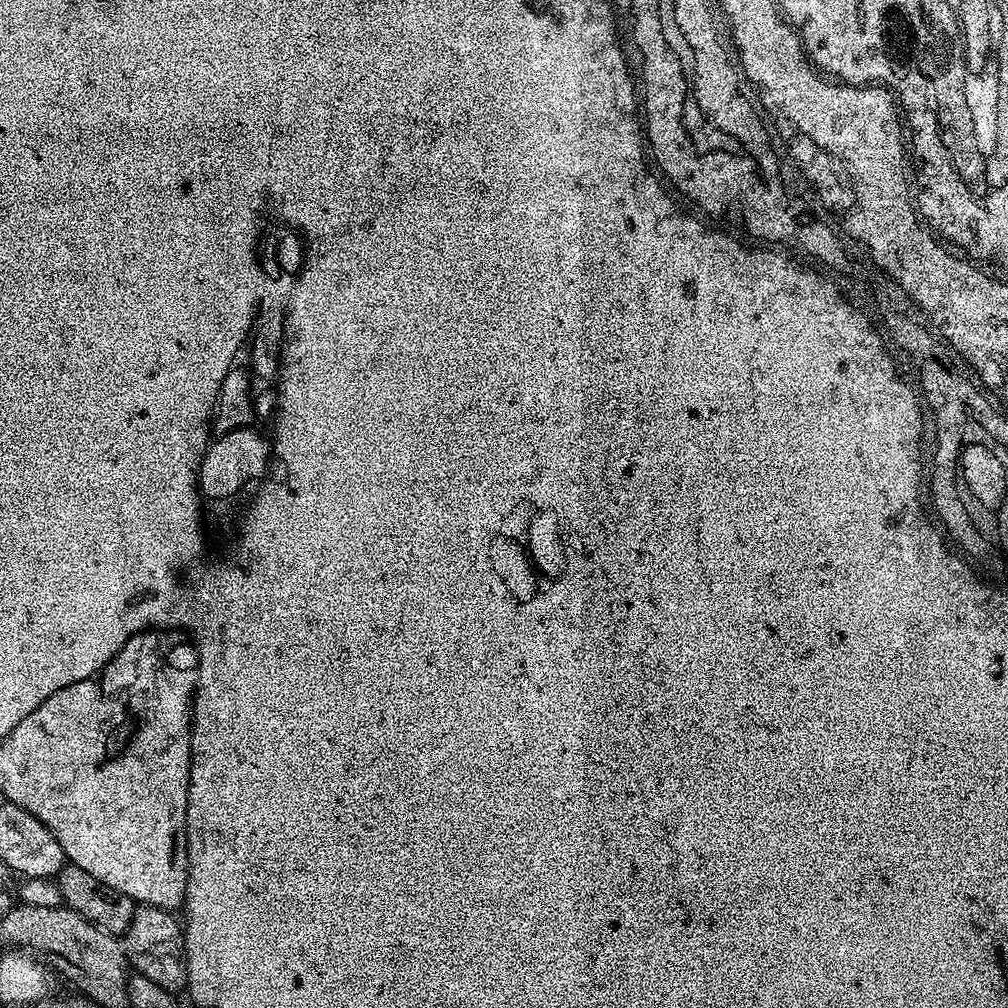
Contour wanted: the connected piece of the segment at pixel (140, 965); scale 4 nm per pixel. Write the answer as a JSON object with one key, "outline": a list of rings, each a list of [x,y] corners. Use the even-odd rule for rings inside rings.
{"outline":[[[149,904],[139,905],[132,916],[130,926],[122,937],[124,959],[139,975],[145,976],[166,992],[179,993],[186,984],[186,965],[182,943],[182,924],[166,908],[155,908]]]}

